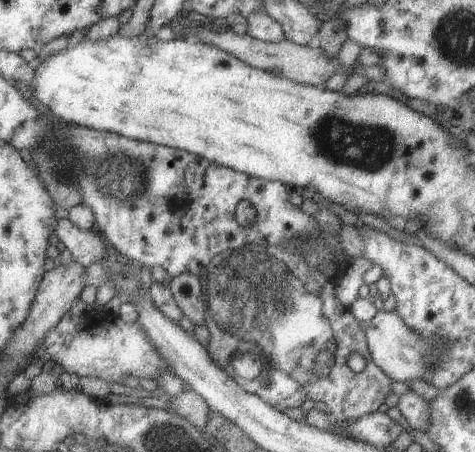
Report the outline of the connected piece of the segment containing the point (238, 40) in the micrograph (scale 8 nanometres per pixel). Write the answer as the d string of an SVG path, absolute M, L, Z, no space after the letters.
M173 25L173 31L175 31L175 37L181 37L181 39L195 39L195 41L201 41L205 45L213 45L215 49L221 49L233 57L237 57L239 61L243 61L245 65L253 67L253 69L261 69L261 71L281 71L281 77L285 79L291 79L295 83L301 83L301 85L311 85L311 87L323 87L327 79L331 79L329 75L331 73L339 73L339 71L345 71L347 75L351 73L351 69L339 69L337 67L337 61L331 57L327 59L323 55L323 51L313 45L313 47L303 47L303 45L297 45L289 39L281 39L277 43L263 43L259 39L253 39L249 35L239 35L235 31L209 31L207 27L185 27L185 25Z

